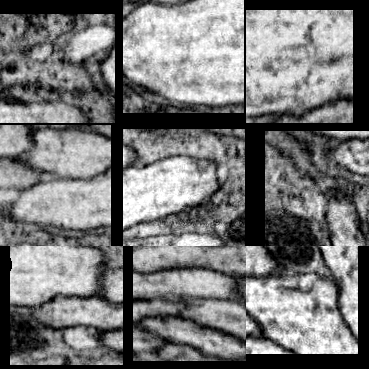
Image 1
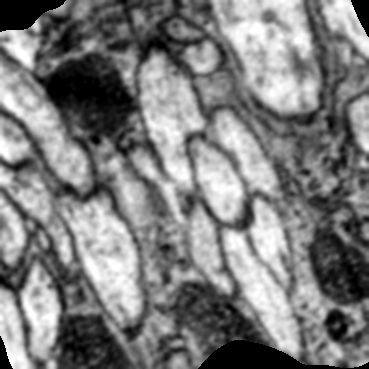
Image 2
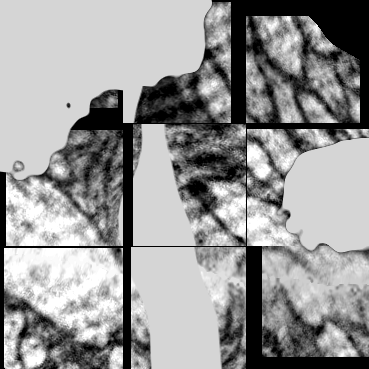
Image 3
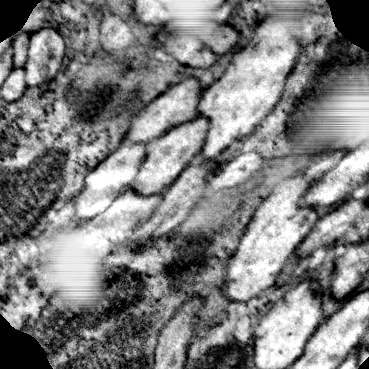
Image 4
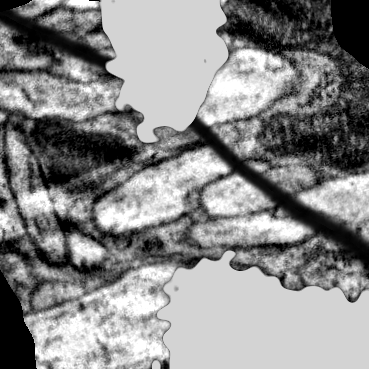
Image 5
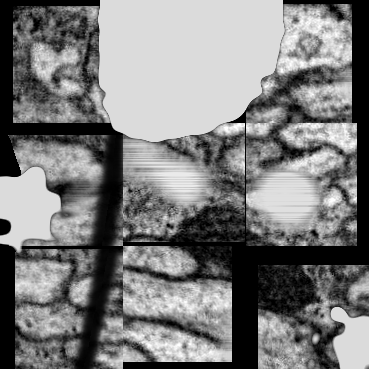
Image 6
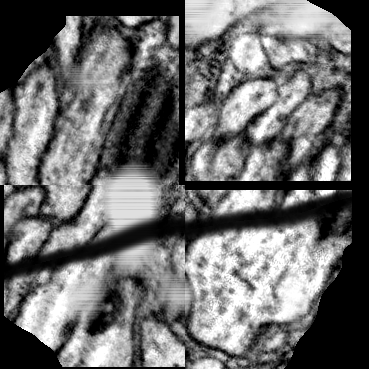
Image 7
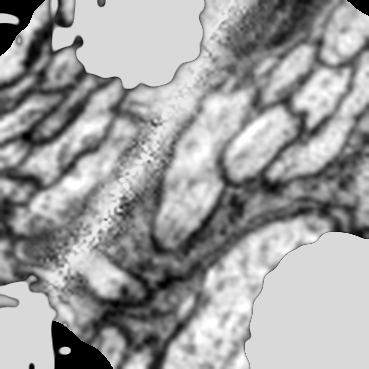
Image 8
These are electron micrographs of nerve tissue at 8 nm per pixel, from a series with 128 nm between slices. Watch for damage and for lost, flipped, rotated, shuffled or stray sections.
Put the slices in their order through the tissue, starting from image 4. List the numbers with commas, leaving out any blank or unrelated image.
4, 2, 5, 8, 1, 3, 6, 7

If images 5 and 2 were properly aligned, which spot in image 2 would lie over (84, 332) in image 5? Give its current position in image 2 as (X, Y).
(245, 4)

